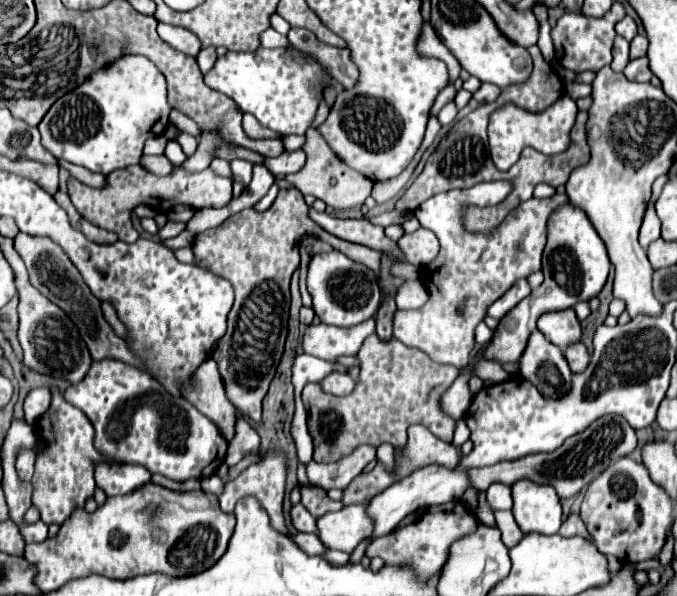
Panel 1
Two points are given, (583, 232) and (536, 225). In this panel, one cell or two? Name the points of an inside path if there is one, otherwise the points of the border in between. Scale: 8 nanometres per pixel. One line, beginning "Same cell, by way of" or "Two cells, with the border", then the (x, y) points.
Two cells, with the border (542, 270), (542, 254), (547, 242), (547, 225), (550, 216), (556, 210), (559, 210), (561, 206), (565, 206), (569, 203)

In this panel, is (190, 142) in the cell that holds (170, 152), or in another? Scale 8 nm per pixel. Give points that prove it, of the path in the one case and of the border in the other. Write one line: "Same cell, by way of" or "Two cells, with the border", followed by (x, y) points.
Two cells, with the border (175, 140), (176, 142), (178, 142), (178, 144), (180, 144), (180, 146), (182, 146), (184, 154), (186, 154), (186, 156), (188, 157)

